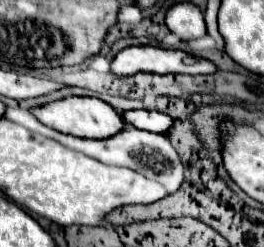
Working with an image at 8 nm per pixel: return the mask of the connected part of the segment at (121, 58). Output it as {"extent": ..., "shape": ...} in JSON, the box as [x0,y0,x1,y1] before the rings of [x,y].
{"extent":[111,47,217,77],"shape":[[[127,47],[119,51],[111,63],[111,73],[115,73],[115,77],[125,77],[131,73],[209,75],[215,71],[217,67],[207,59],[161,47]]]}

